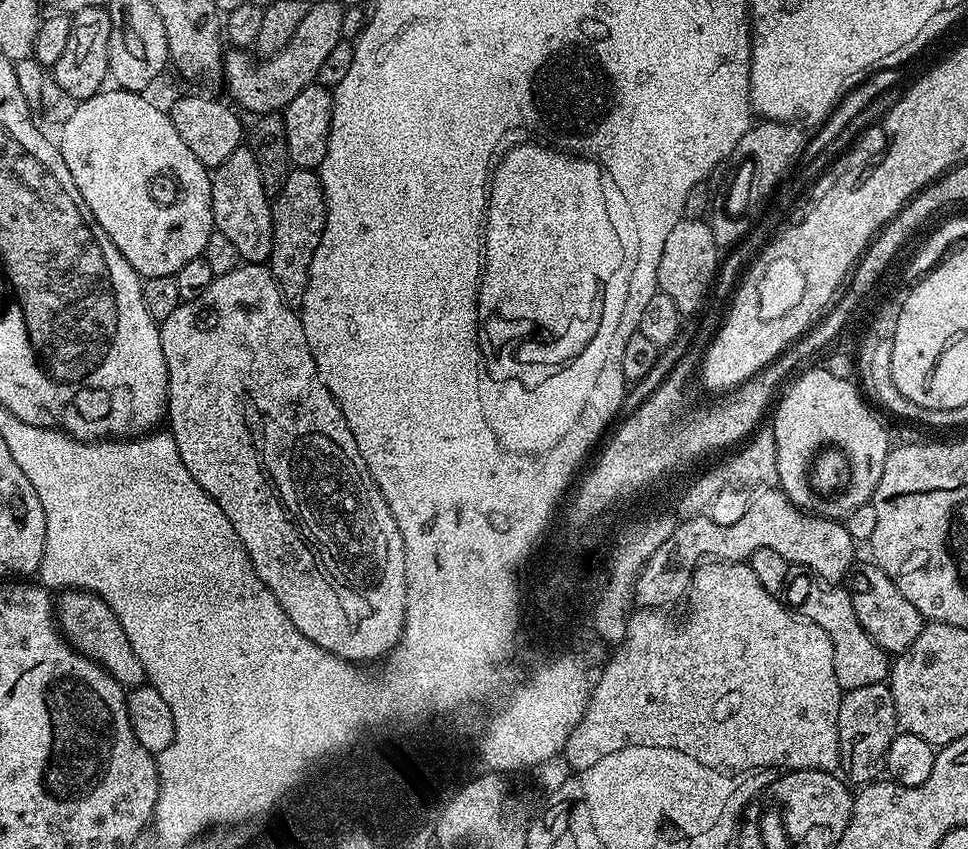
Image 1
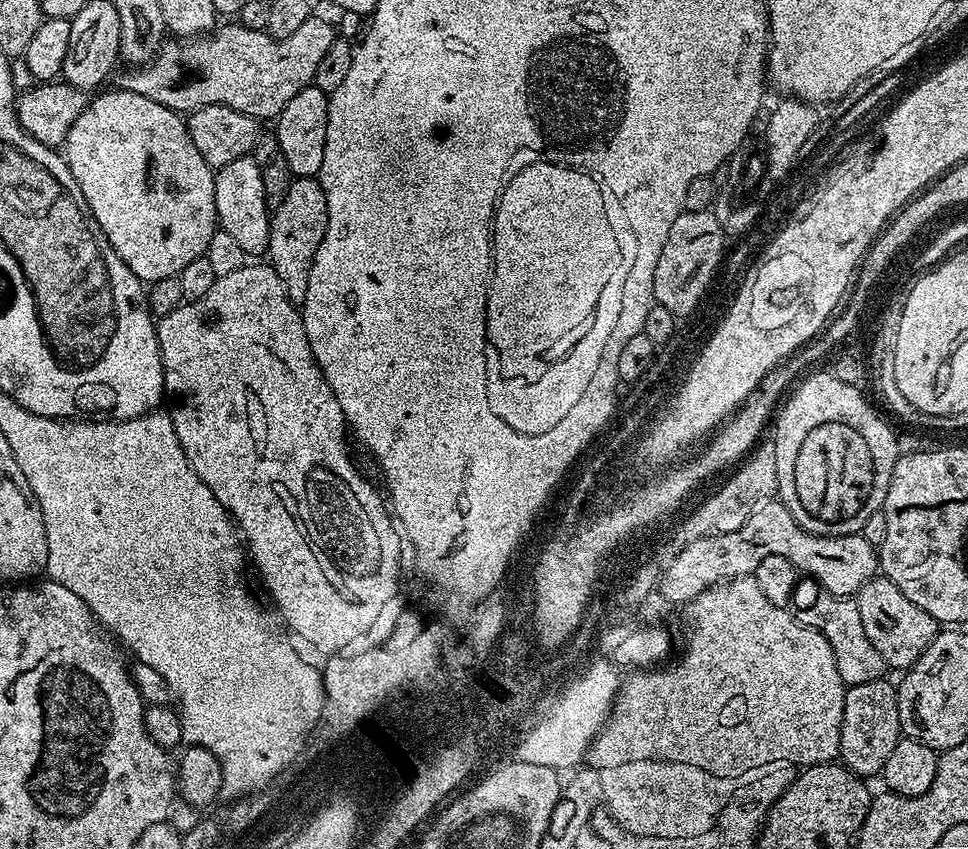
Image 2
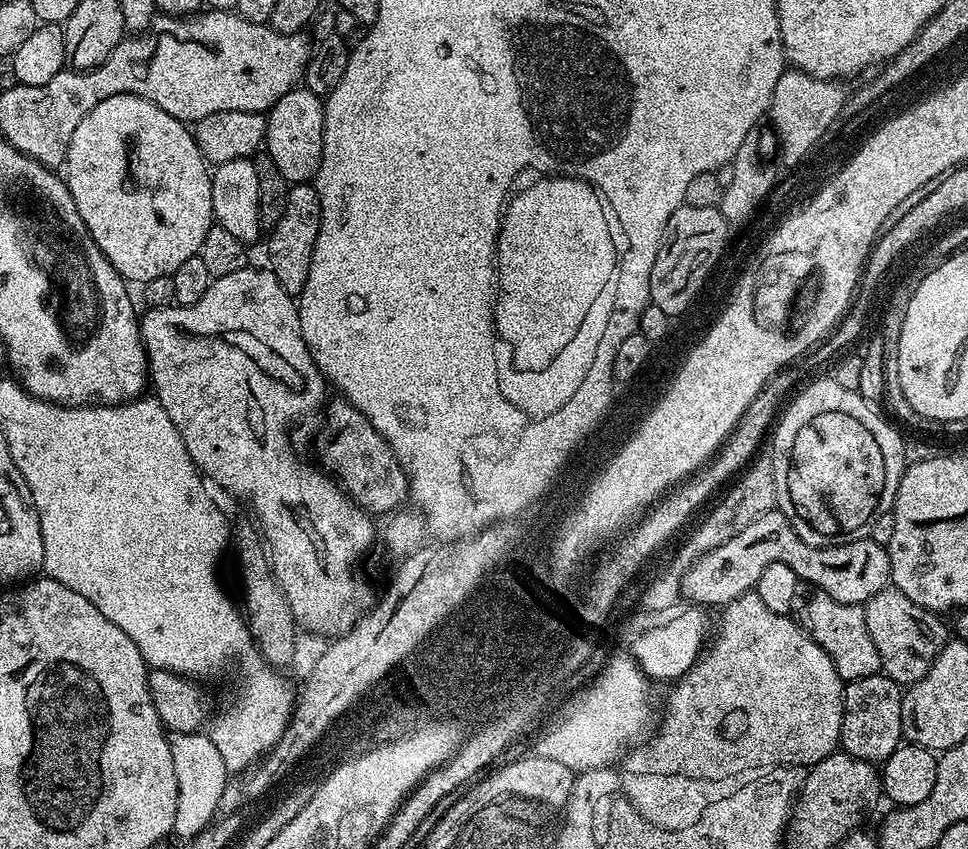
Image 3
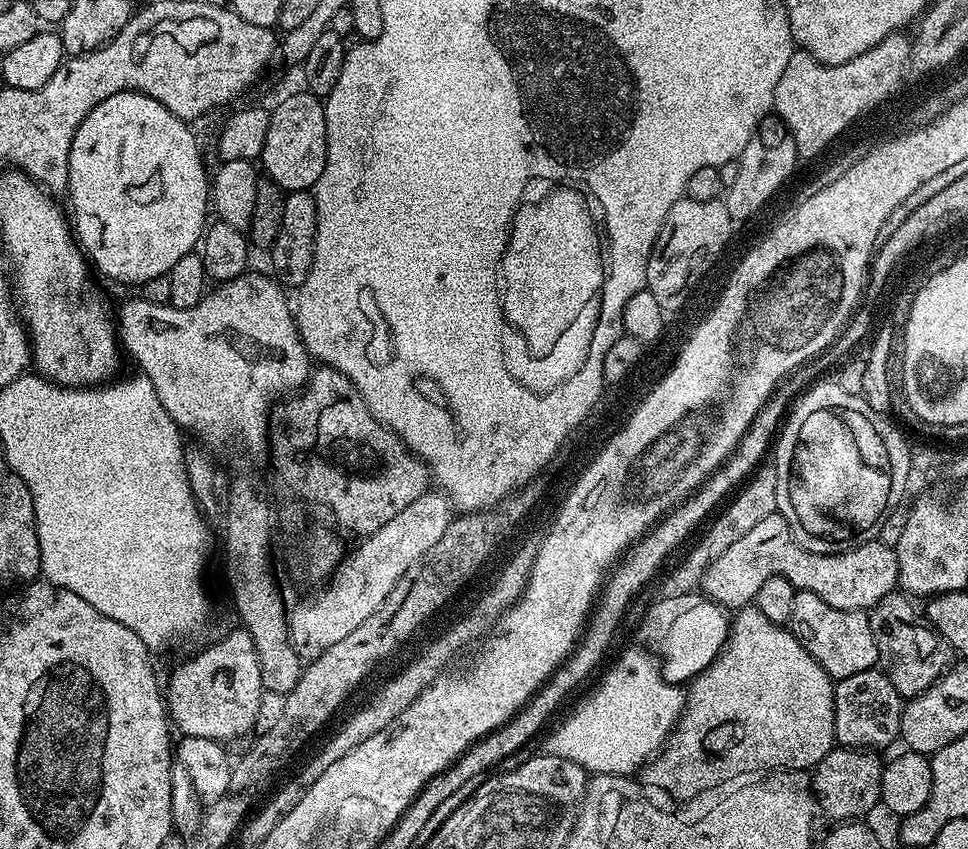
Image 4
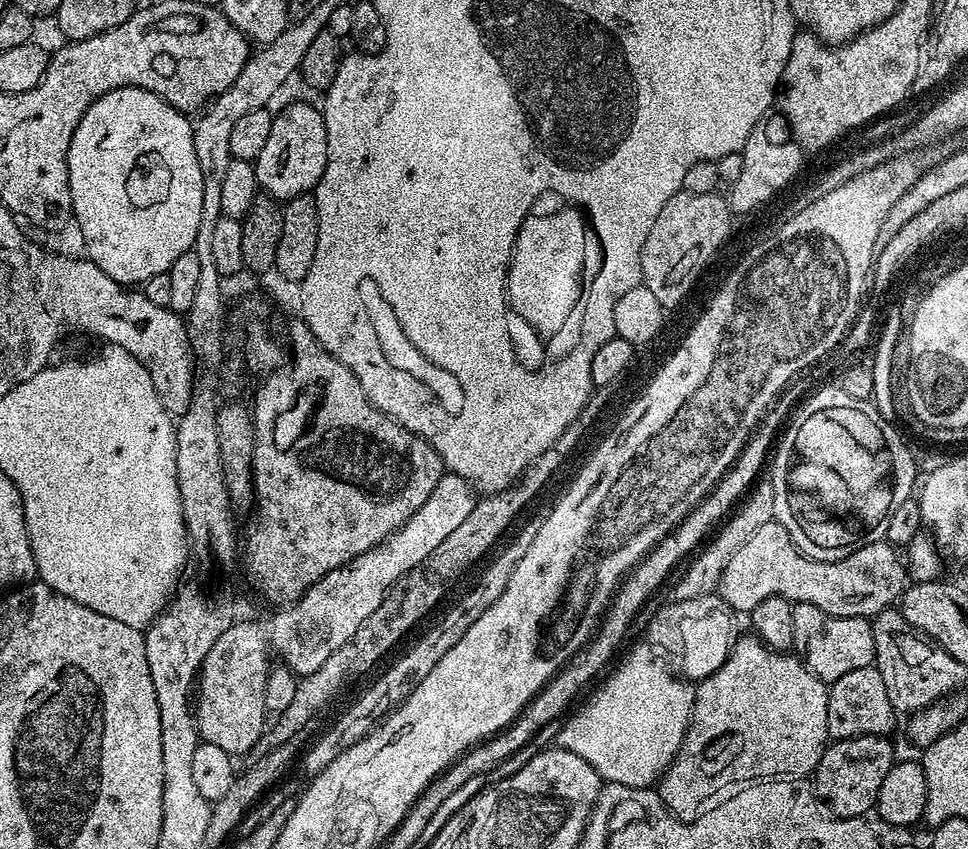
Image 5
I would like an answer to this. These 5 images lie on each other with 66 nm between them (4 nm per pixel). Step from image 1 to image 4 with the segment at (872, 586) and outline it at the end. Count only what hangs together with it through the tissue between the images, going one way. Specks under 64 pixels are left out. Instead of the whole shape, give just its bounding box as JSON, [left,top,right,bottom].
[868,591,946,698]

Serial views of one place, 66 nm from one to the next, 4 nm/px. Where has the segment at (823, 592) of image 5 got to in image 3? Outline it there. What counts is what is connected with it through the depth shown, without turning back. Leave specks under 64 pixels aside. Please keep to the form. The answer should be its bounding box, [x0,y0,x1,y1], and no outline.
[680,510,892,606]

